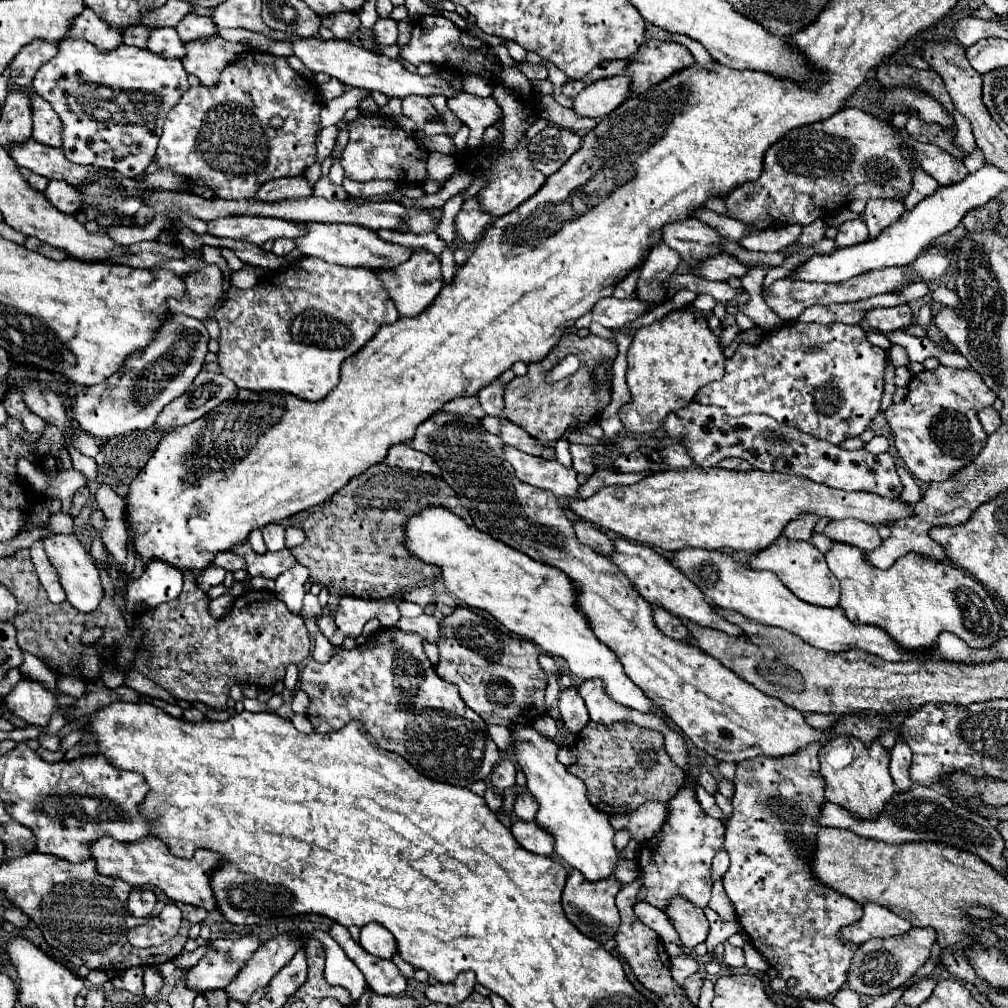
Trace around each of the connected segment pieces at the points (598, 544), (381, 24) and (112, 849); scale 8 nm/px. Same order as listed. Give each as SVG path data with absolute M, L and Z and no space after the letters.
M576 521L574 529L576 529L576 535L582 545L588 545L590 549L594 549L596 553L600 553L604 557L610 557L614 553L614 543L598 527L594 527L586 521Z
M378 19L374 25L374 37L380 45L396 45L398 23L394 19Z
M100 837L90 845L90 853L96 859L96 869L102 875L118 877L134 887L142 885L154 885L160 887L172 901L190 903L196 907L204 907L208 911L216 909L216 899L210 889L210 871L216 869L222 863L222 857L218 853L196 849L192 859L180 859L170 853L166 843L162 843L158 837L144 837L136 843L120 843L112 837Z

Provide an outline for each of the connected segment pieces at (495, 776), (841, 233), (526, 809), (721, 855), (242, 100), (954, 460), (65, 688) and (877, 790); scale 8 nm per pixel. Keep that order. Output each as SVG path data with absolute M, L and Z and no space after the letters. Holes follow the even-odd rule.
M504 759L504 761L500 761L500 763L494 767L494 771L490 773L490 783L492 783L498 791L504 791L504 789L508 789L508 787L512 787L512 785L516 783L516 781L514 781L514 775L516 775L514 763L508 761L508 759Z
M852 219L852 221L846 221L838 227L838 235L836 235L836 245L838 247L848 247L848 245L856 245L856 243L862 243L866 241L870 235L868 235L868 227L862 219Z
M520 795L514 803L514 813L522 821L534 821L536 811L538 811L538 803L532 795Z
M720 849L712 863L712 879L720 879L726 873L726 867L728 867L728 853L724 849Z
M250 49L222 71L216 85L190 87L190 91L182 95L180 103L172 107L166 117L154 161L158 163L158 169L168 169L190 181L200 179L214 191L214 195L222 199L250 199L250 195L254 195L254 191L258 191L258 187L270 179L302 175L304 169L316 161L314 139L318 131L320 103L314 87L310 87L302 75L292 71L284 57ZM274 115L282 117L284 121L278 129L270 125Z
M936 367L914 375L902 403L886 409L886 419L894 433L894 445L908 471L920 481L946 481L972 463L986 443L986 431L978 421L978 411L992 407L998 395L974 369Z
M62 677L58 679L58 691L62 695L72 695L72 697L84 697L88 693L88 687L82 679L74 679L74 677Z
M834 735L820 749L820 773L826 781L826 799L838 803L858 817L874 819L882 811L886 799L894 793L894 781L888 773L890 753L876 739L872 745L864 745L852 735Z

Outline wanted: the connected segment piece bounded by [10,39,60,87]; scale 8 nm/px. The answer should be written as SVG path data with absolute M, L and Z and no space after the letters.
M34 39L30 45L22 47L10 63L10 71L12 71L10 77L14 85L20 85L20 87L30 85L34 79L34 73L58 53L58 47L60 47L58 41L46 43L44 39Z

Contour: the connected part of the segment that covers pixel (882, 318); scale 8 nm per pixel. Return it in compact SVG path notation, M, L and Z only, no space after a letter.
M908 305L874 307L864 313L864 321L868 321L870 327L880 329L882 333L890 333L896 329L906 329L912 323L912 309Z

